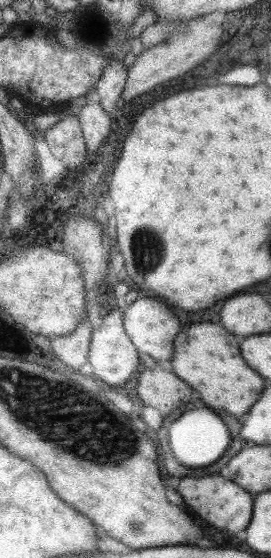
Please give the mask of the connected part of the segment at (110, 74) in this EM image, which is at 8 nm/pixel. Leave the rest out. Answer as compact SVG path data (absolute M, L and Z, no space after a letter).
M110 60L104 68L100 79L95 84L95 100L101 105L105 113L114 110L118 98L121 98L120 92L124 88L127 78L127 70L122 63Z

